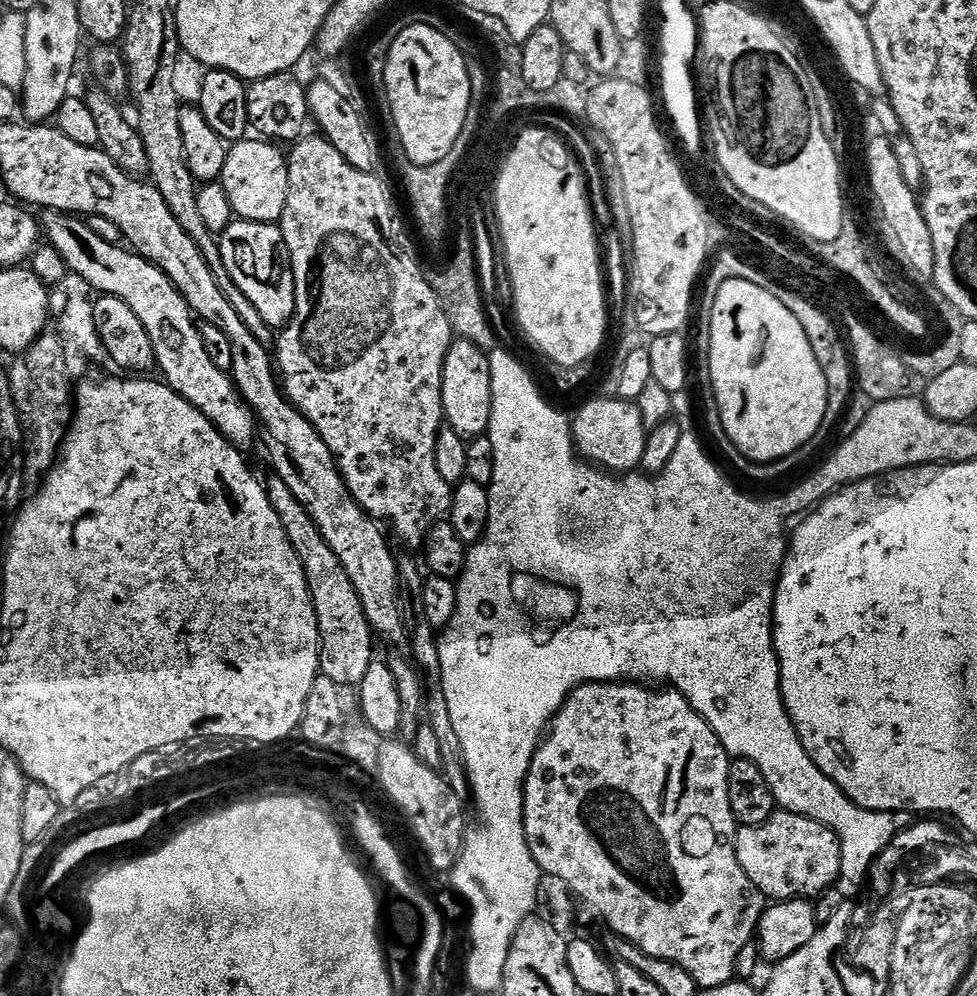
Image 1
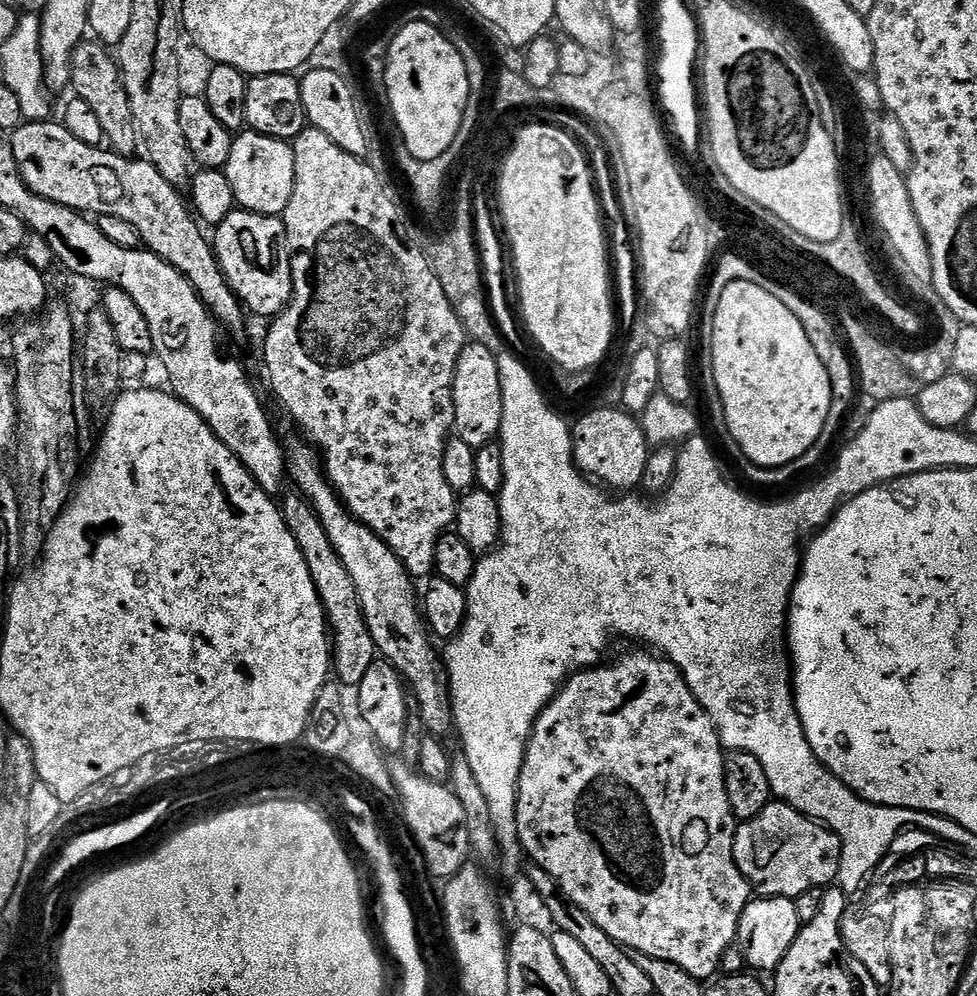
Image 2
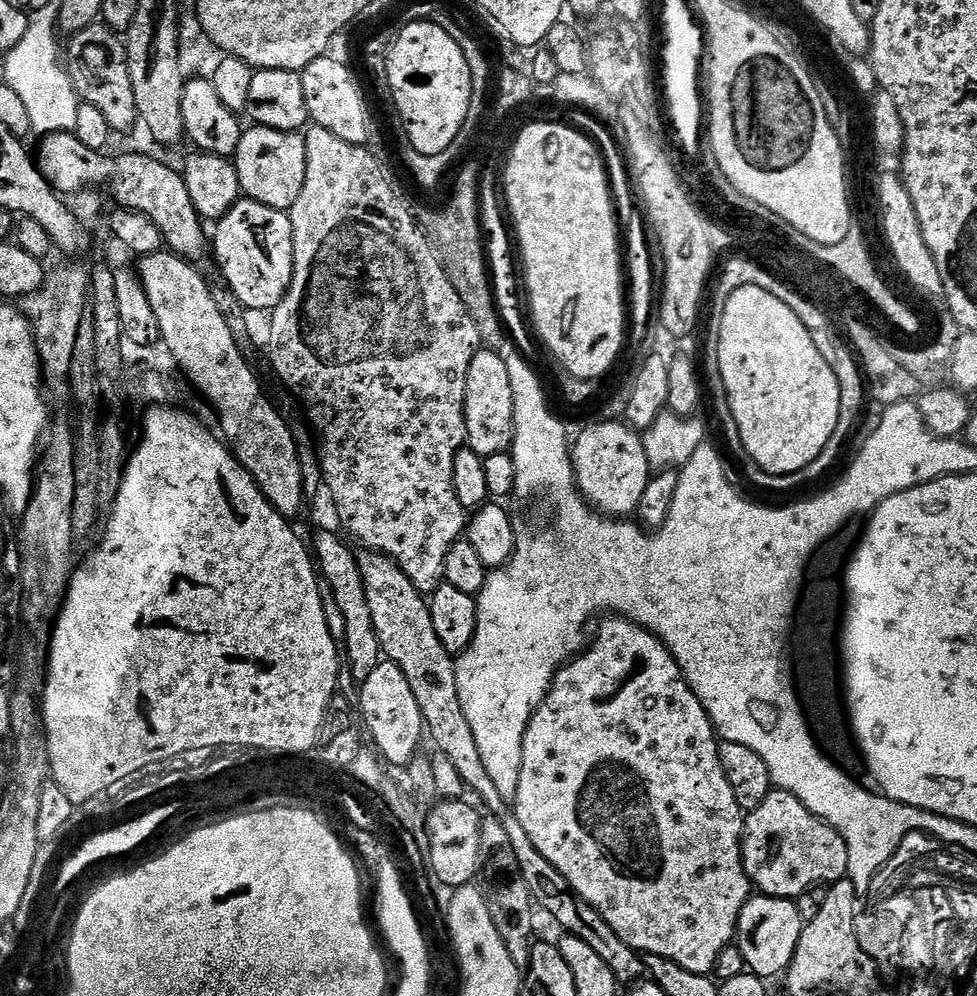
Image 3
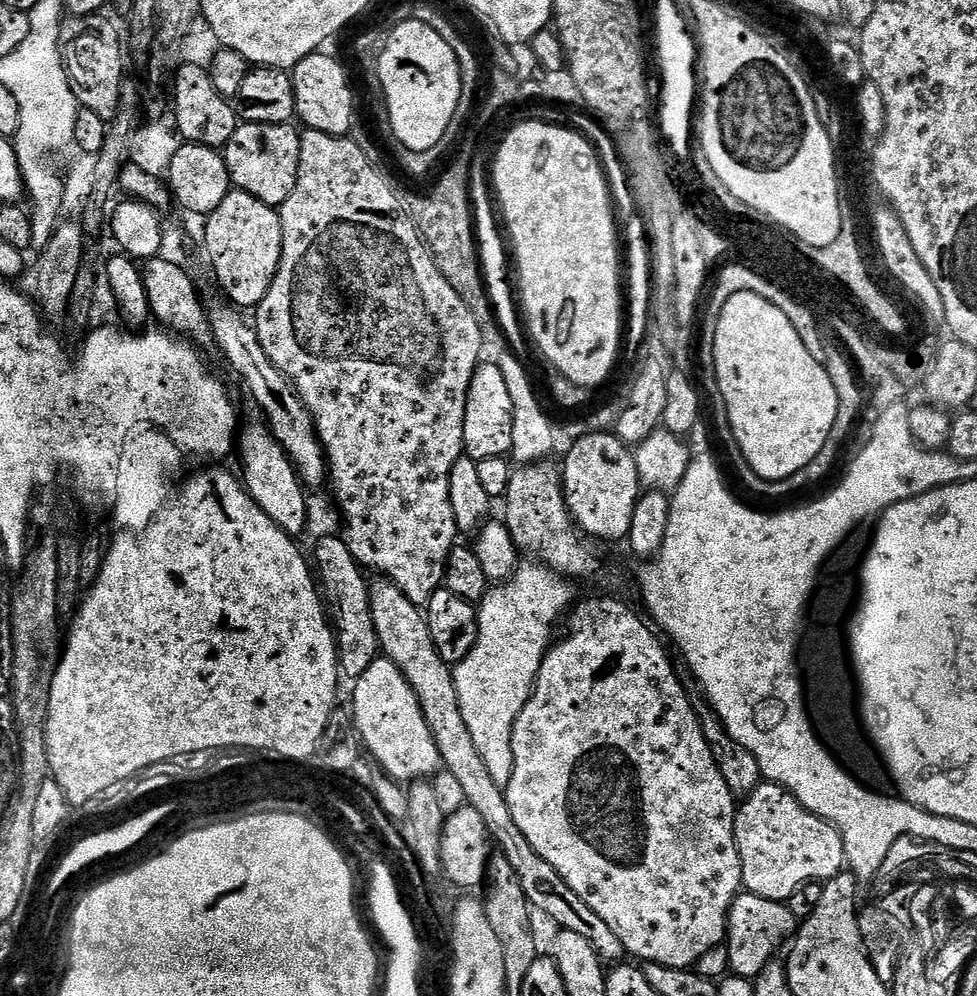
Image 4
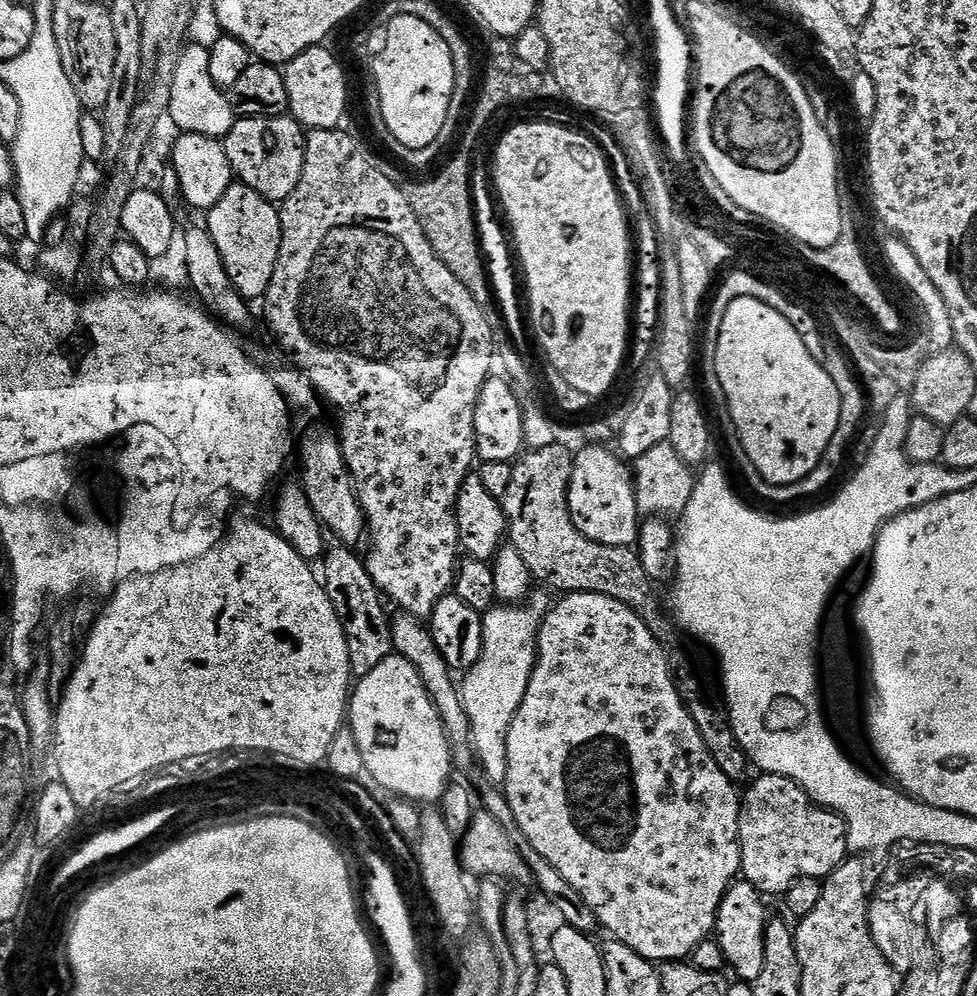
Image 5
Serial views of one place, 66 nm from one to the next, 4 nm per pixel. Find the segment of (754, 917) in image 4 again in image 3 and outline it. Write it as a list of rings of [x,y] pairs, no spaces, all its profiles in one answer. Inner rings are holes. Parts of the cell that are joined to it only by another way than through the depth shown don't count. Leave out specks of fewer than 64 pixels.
[[[753,895],[742,906],[740,917],[736,922],[734,935],[735,947],[738,949],[739,959],[743,967],[753,976],[769,978],[787,973],[792,965],[794,950],[798,944],[798,938],[802,934],[805,921],[800,918],[796,904],[791,899],[778,896]]]

